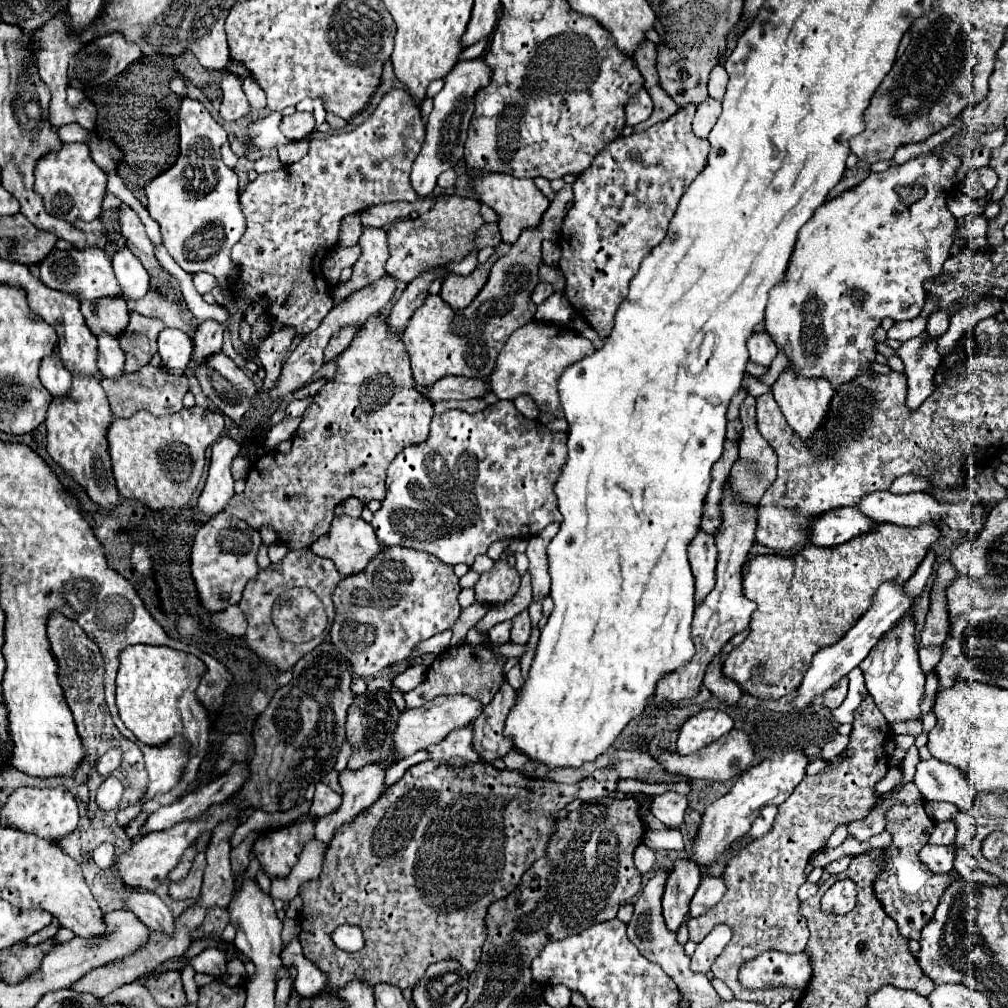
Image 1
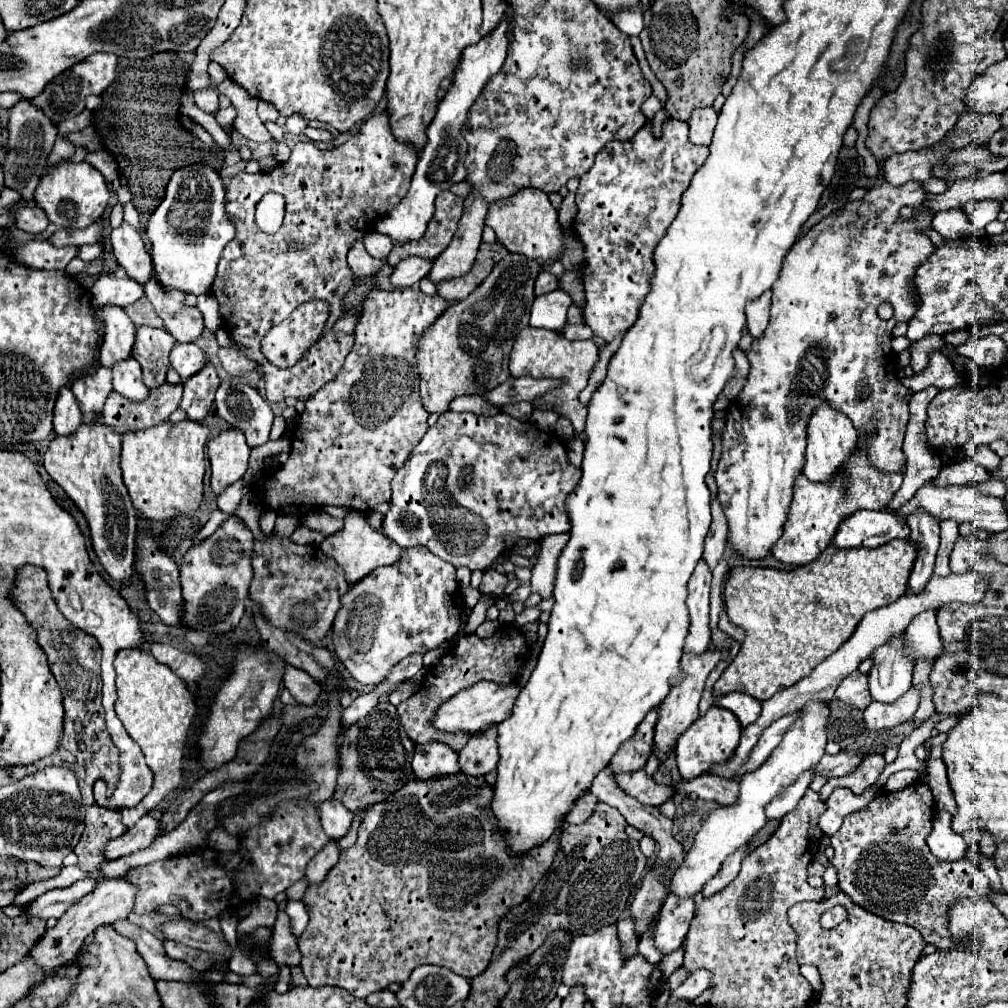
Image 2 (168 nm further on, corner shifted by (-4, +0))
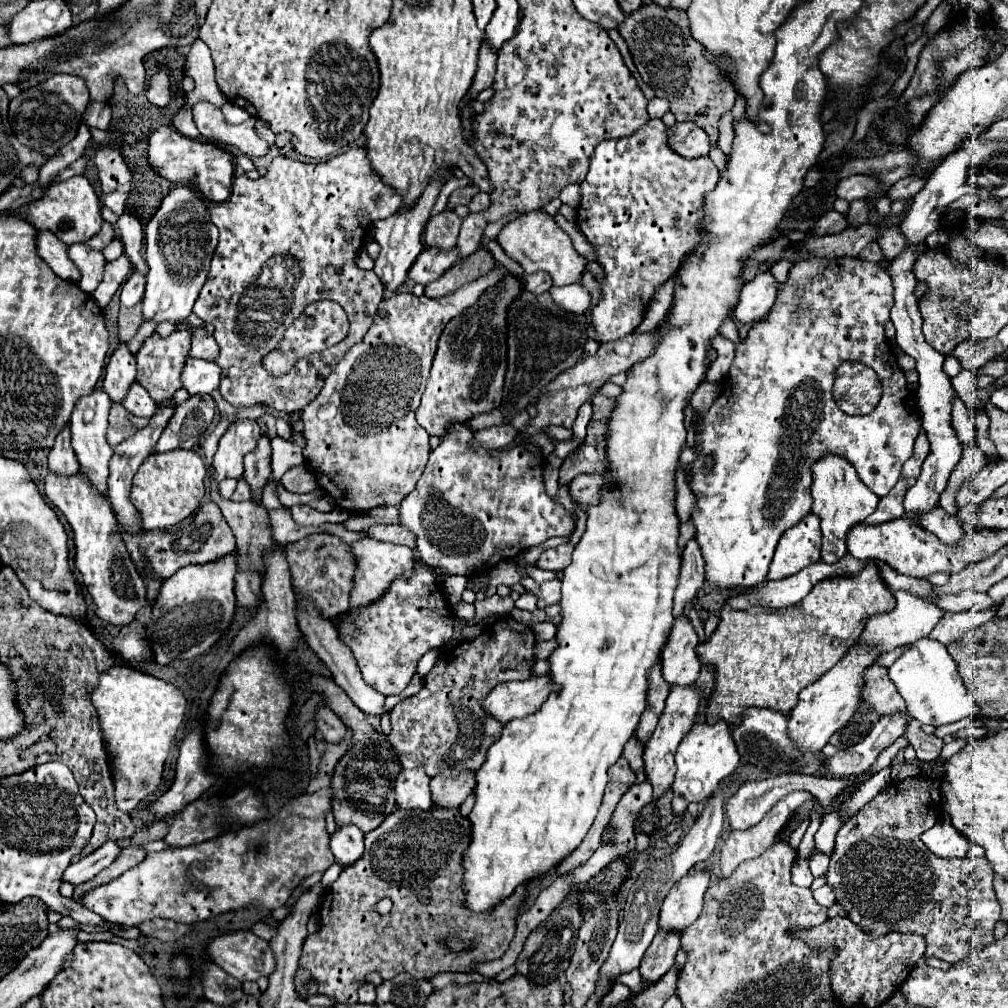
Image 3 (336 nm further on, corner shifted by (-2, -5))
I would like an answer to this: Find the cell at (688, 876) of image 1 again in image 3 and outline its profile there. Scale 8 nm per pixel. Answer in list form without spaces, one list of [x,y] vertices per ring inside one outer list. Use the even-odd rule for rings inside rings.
[[[661,934],[653,938],[649,950],[645,952],[645,958],[641,960],[639,972],[649,982],[657,982],[665,972],[673,968],[675,954],[681,948],[681,936],[679,934]]]

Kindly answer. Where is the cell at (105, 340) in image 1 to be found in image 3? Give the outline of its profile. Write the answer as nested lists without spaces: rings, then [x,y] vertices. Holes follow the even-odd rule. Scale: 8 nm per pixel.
[[[135,382],[133,386],[129,386],[125,398],[121,400],[121,404],[133,414],[133,416],[153,416],[155,414],[155,400],[151,400],[151,396],[143,390],[143,386],[139,382]]]

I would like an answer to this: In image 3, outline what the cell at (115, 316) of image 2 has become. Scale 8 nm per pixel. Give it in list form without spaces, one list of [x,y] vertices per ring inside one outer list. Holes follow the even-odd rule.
[[[119,342],[117,350],[105,368],[103,388],[113,402],[121,402],[129,386],[135,382],[135,356],[125,342]]]

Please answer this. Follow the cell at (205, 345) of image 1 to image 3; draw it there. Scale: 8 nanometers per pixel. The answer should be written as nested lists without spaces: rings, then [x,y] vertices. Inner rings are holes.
[[[189,396],[177,404],[167,428],[163,430],[153,452],[167,452],[173,448],[191,450],[199,444],[201,434],[209,428],[215,416],[215,400],[211,396]]]

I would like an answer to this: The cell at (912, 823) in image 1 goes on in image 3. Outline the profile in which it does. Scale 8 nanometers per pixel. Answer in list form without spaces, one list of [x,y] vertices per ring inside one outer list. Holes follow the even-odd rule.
[[[919,776],[891,782],[837,832],[827,884],[833,888],[837,902],[845,908],[847,916],[863,930],[873,934],[921,934],[927,942],[927,956],[955,964],[973,950],[983,950],[995,940],[993,928],[1001,916],[1001,908],[993,890],[993,870],[985,858],[939,858],[919,840],[919,834],[937,822],[937,810],[941,810],[939,782]]]

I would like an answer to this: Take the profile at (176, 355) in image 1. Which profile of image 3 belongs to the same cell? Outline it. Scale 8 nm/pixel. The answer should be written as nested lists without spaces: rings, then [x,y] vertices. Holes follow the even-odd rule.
[[[187,358],[181,372],[181,382],[189,394],[211,394],[219,386],[219,376],[221,368],[215,362]]]

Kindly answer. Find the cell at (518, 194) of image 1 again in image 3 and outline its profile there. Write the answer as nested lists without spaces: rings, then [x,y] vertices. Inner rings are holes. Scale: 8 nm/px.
[[[533,210],[533,212],[521,214],[515,220],[507,222],[499,230],[495,242],[505,250],[505,254],[509,258],[513,258],[525,270],[525,274],[543,270],[553,278],[555,286],[579,282],[583,268],[585,268],[585,258],[577,254],[577,250],[571,244],[571,238],[557,226],[557,222],[551,218],[551,214],[547,214],[543,210]]]

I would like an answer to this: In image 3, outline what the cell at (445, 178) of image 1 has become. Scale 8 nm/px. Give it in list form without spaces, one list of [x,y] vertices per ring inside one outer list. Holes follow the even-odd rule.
[[[487,192],[475,194],[475,196],[471,198],[471,202],[467,204],[469,212],[481,212],[481,210],[485,210],[487,206],[489,206],[489,194],[487,194]]]

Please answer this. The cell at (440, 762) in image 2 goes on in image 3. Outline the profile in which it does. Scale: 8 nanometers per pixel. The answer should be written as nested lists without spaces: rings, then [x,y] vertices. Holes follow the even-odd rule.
[[[421,768],[413,770],[401,770],[395,782],[395,800],[397,806],[411,810],[411,808],[421,808],[429,810],[431,804],[431,794],[429,794],[429,782],[433,776],[425,774]]]

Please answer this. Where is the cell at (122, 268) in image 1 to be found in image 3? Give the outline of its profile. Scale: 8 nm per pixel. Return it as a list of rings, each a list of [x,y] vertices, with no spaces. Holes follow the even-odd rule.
[[[123,214],[117,220],[117,232],[119,232],[119,240],[123,244],[123,254],[131,260],[133,270],[147,276],[149,266],[141,256],[141,246],[143,246],[143,228],[141,222],[133,216],[133,214]]]

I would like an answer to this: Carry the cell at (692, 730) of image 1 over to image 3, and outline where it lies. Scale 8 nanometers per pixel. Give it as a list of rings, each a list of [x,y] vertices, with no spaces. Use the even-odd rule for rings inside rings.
[[[727,722],[717,724],[693,724],[693,728],[681,740],[675,754],[677,774],[673,782],[673,812],[683,816],[691,802],[707,800],[723,778],[727,778],[739,766],[739,754],[731,738],[731,728]]]

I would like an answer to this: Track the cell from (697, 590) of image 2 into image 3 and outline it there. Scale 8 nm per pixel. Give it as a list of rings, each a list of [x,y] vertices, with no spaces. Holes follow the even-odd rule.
[[[683,612],[675,624],[673,624],[673,630],[671,630],[671,638],[669,642],[665,644],[663,648],[663,654],[661,654],[661,666],[663,666],[663,678],[673,686],[673,684],[681,684],[681,686],[691,686],[697,676],[699,676],[699,670],[701,670],[701,662],[697,658],[697,648],[699,644],[699,636],[697,636],[697,630],[691,622],[691,618]]]

